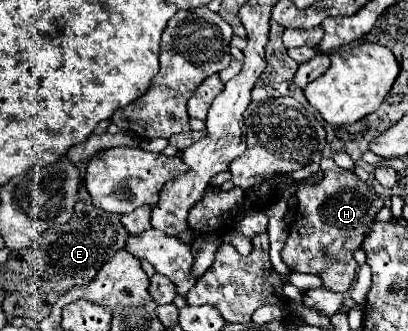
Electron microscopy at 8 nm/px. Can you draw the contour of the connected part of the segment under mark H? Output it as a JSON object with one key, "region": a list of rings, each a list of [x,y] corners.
{"region":[[[321,159],[323,179],[315,185],[299,183],[297,211],[289,227],[289,237],[281,251],[283,263],[295,273],[323,275],[323,283],[331,291],[349,291],[357,263],[353,253],[365,239],[365,227],[377,219],[383,199],[367,181],[361,181],[353,169],[341,169],[333,159]]]}

